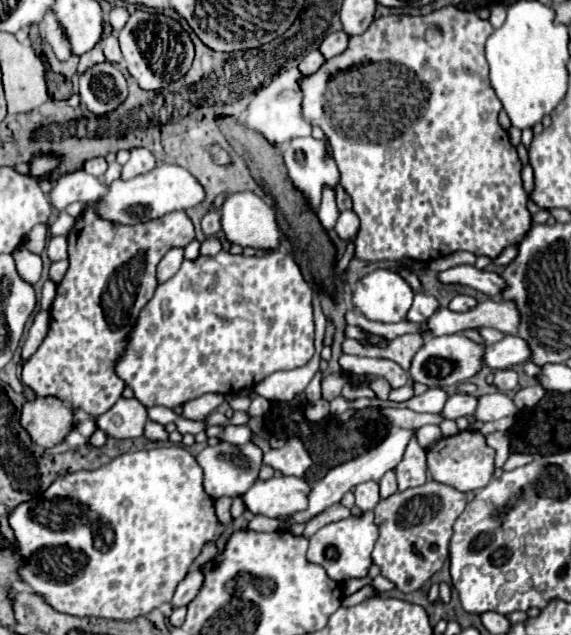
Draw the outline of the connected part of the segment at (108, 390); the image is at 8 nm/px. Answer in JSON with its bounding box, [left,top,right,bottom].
[22,206,194,416]

